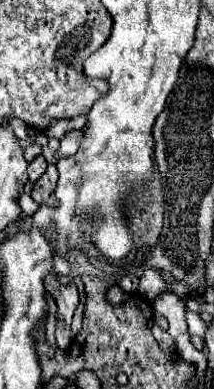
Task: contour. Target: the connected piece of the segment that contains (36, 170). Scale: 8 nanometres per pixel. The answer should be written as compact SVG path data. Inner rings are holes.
M40 154L40 156L36 156L32 162L30 162L30 166L28 166L28 176L30 176L30 182L36 182L42 174L44 174L44 170L46 170L46 160L44 160L44 156Z

